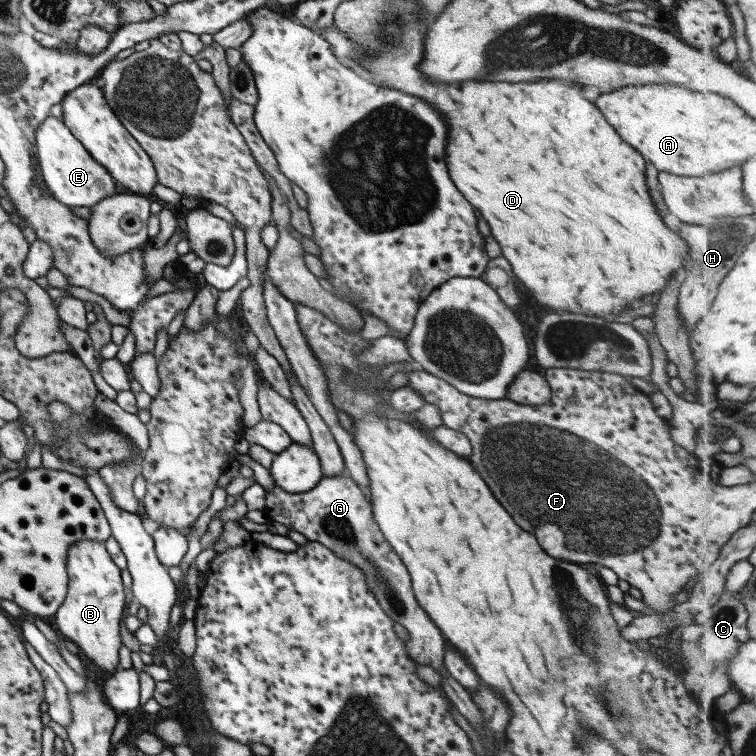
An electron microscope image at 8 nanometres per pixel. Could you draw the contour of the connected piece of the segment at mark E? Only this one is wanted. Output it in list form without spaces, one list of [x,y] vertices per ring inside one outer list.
[[[47,116],[35,128],[35,154],[44,186],[51,197],[65,207],[91,208],[107,196],[115,194],[115,180],[91,158],[82,144],[63,125],[61,119]]]

